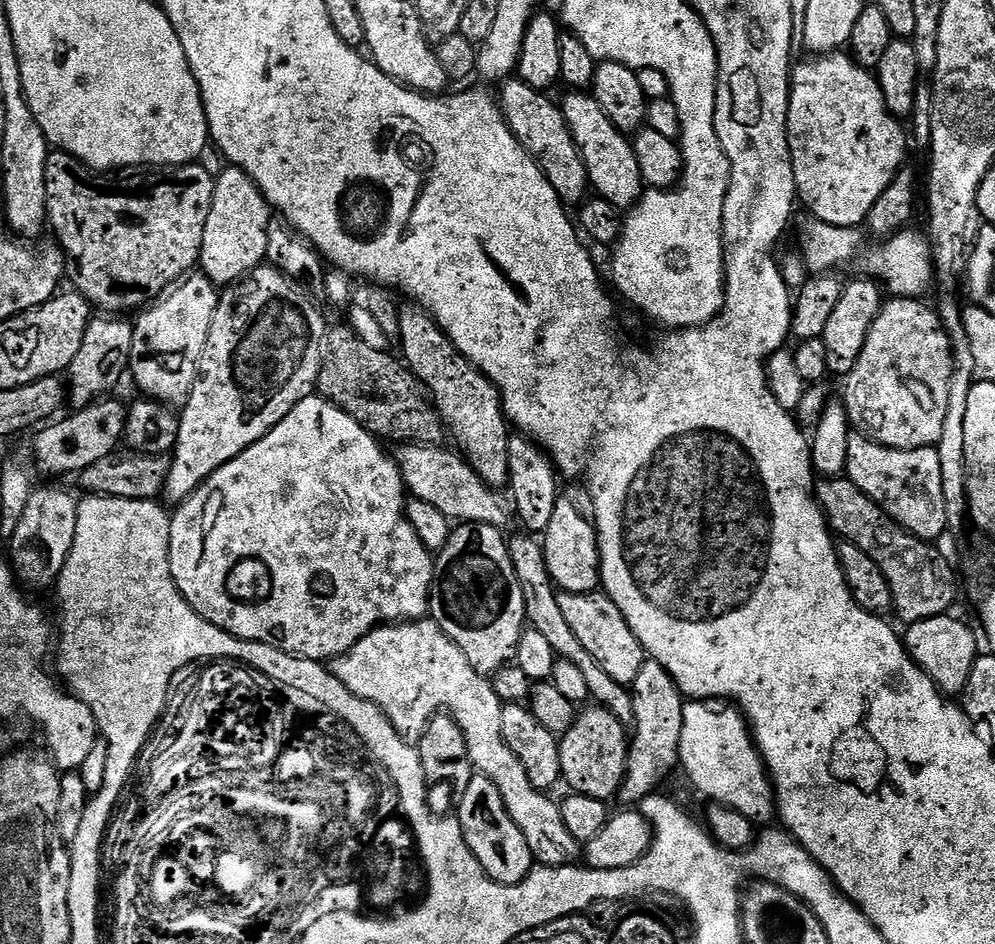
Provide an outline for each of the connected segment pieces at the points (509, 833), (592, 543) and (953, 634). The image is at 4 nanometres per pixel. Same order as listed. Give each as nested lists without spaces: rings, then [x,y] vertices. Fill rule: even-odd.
[[[473,775],[470,786],[459,793],[460,829],[468,849],[474,858],[484,867],[484,873],[500,884],[521,884],[534,867],[532,851],[518,826],[510,818],[506,806],[502,802],[502,794],[498,794],[498,786],[490,782],[488,776]]]
[[[567,494],[561,495],[556,504],[554,518],[550,518],[550,526],[548,531],[543,533],[542,543],[544,545],[544,561],[548,567],[548,573],[552,583],[556,585],[560,592],[582,594],[583,592],[597,591],[600,584],[600,543],[596,541],[596,526],[586,515],[585,509],[583,512]]]
[[[952,614],[919,620],[907,625],[906,631],[902,639],[912,661],[935,682],[945,697],[959,697],[970,682],[970,670],[974,670],[978,655],[975,634],[962,621],[955,620]]]

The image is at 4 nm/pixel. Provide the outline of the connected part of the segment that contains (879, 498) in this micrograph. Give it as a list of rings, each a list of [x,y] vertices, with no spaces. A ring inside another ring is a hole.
[[[853,431],[849,437],[846,449],[846,478],[862,490],[881,508],[887,516],[896,520],[910,534],[919,540],[935,542],[944,532],[949,531],[948,515],[946,514],[946,497],[942,495],[942,458],[938,458],[938,450],[931,448],[891,448],[879,444],[858,431]]]

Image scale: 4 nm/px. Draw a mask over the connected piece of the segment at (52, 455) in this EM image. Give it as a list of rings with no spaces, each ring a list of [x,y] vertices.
[[[101,398],[95,404],[75,409],[71,413],[73,416],[66,417],[61,424],[52,422],[41,427],[30,451],[35,467],[48,476],[64,476],[67,472],[79,474],[94,466],[94,462],[102,462],[106,454],[117,451],[124,440],[128,408],[122,401],[112,399],[116,398]]]

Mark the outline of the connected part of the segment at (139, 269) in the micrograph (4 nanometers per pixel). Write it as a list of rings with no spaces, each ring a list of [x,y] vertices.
[[[59,150],[49,151],[48,157],[46,158],[46,206],[48,207],[48,224],[50,228],[56,231],[54,236],[55,243],[59,244],[60,249],[64,252],[64,259],[66,261],[66,276],[70,281],[72,279],[71,287],[75,291],[79,292],[80,295],[85,296],[92,305],[93,309],[99,310],[104,314],[128,314],[131,308],[135,310],[143,309],[145,306],[151,305],[157,298],[163,297],[165,293],[169,291],[177,282],[183,281],[186,274],[191,273],[193,269],[200,263],[200,251],[202,250],[202,234],[206,234],[206,218],[210,218],[210,202],[214,202],[214,186],[216,185],[216,177],[211,176],[207,170],[204,169],[198,162],[191,164],[177,164],[174,168],[148,168],[147,170],[108,170],[100,171],[93,170],[84,164],[78,158],[74,158],[69,152],[61,152]]]

